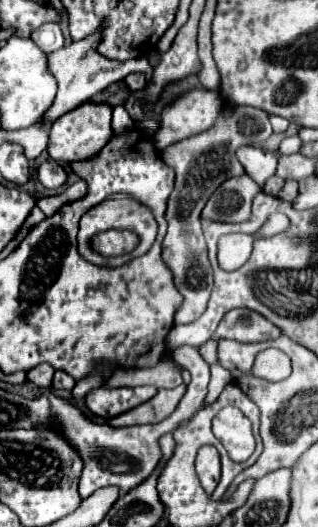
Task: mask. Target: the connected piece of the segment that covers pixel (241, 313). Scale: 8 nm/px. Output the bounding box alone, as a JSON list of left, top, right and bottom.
[215,309,279,343]

